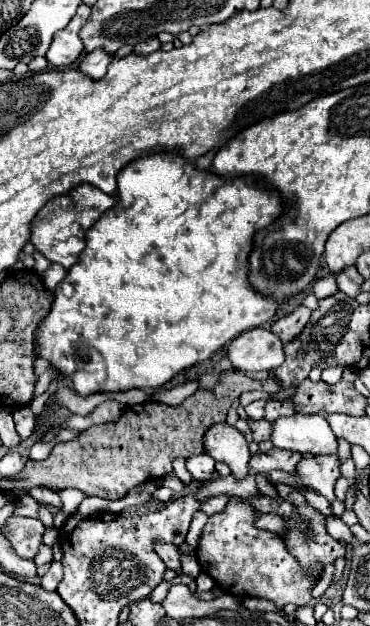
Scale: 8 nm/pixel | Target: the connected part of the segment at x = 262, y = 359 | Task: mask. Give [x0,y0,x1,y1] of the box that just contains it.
[227,327,283,371]

